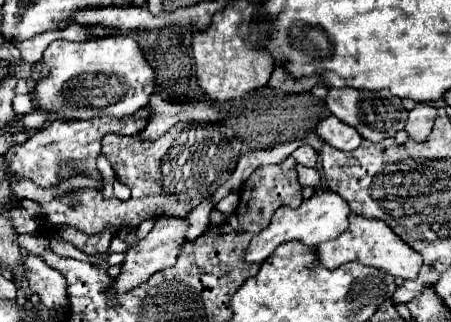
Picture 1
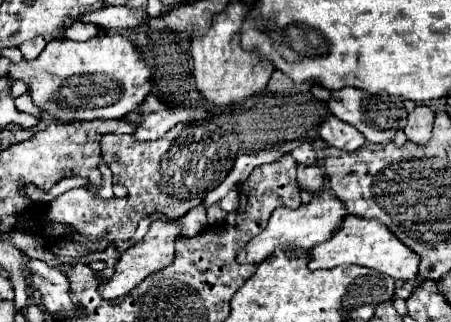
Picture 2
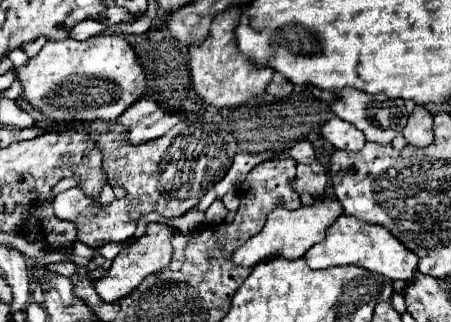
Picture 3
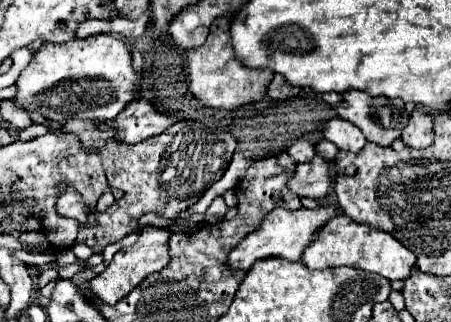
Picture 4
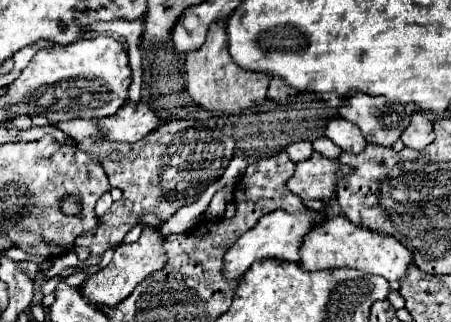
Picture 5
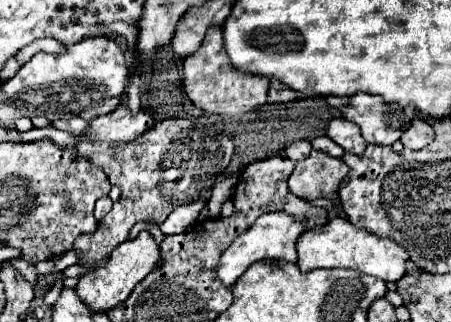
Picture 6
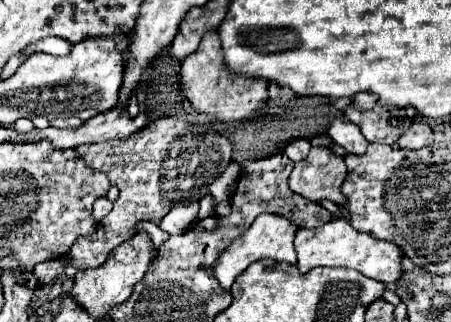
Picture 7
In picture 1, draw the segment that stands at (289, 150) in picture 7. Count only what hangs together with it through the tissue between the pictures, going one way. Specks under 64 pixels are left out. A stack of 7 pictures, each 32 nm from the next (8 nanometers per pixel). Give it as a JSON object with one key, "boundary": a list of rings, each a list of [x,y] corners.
{"boundary":[[[302,144],[300,148],[296,148],[296,150],[292,152],[292,156],[296,158],[298,164],[304,164],[304,166],[316,166],[316,164],[318,164],[316,150],[314,150],[310,144]]]}

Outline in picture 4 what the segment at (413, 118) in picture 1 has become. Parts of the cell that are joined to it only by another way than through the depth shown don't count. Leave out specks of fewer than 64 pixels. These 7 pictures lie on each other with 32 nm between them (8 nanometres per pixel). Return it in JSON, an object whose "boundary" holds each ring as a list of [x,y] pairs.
{"boundary":[[[414,110],[410,114],[410,124],[402,130],[402,140],[410,148],[426,148],[434,142],[432,118],[424,110]]]}

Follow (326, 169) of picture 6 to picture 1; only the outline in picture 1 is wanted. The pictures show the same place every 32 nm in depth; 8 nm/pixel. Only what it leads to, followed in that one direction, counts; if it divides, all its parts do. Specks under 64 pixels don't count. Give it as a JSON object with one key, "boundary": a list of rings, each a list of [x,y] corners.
{"boundary":[[[296,166],[298,168],[298,182],[302,188],[306,186],[312,186],[312,188],[318,188],[320,182],[322,182],[322,172],[318,168],[306,168],[306,166]]]}

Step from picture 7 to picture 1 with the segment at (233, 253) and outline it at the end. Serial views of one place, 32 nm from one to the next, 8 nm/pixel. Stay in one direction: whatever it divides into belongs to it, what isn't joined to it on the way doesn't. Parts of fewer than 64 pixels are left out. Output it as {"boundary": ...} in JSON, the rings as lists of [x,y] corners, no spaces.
{"boundary":[[[318,188],[314,192],[314,196],[304,200],[296,210],[292,210],[288,206],[280,206],[274,212],[268,228],[264,228],[260,234],[256,234],[252,238],[250,246],[244,250],[244,260],[262,264],[276,250],[276,246],[292,242],[292,240],[300,242],[300,244],[304,244],[308,248],[314,248],[314,246],[318,246],[318,244],[322,244],[326,240],[332,240],[340,232],[344,232],[344,228],[348,226],[348,214],[350,214],[348,204],[340,196],[336,196],[328,188]]]}

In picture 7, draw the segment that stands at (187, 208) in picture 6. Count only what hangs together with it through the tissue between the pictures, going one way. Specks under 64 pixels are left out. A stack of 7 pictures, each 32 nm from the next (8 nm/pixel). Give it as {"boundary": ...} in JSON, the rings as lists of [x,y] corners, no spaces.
{"boundary":[[[194,202],[190,206],[184,206],[184,208],[178,206],[172,212],[168,212],[160,222],[160,228],[168,234],[178,234],[182,230],[188,230],[196,220],[198,220],[198,204]]]}

